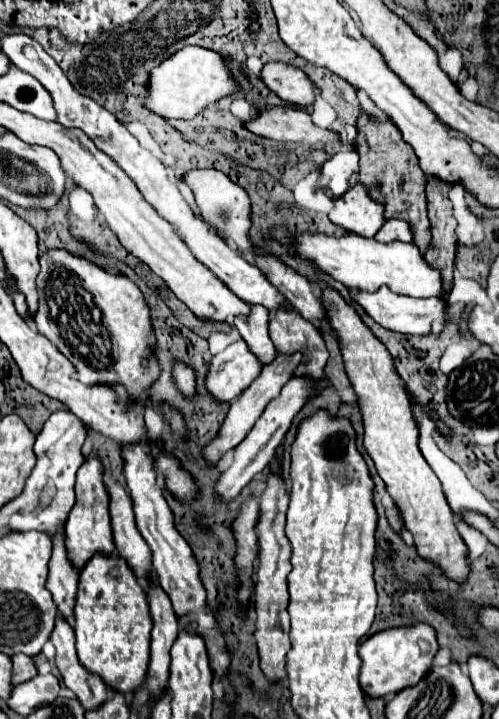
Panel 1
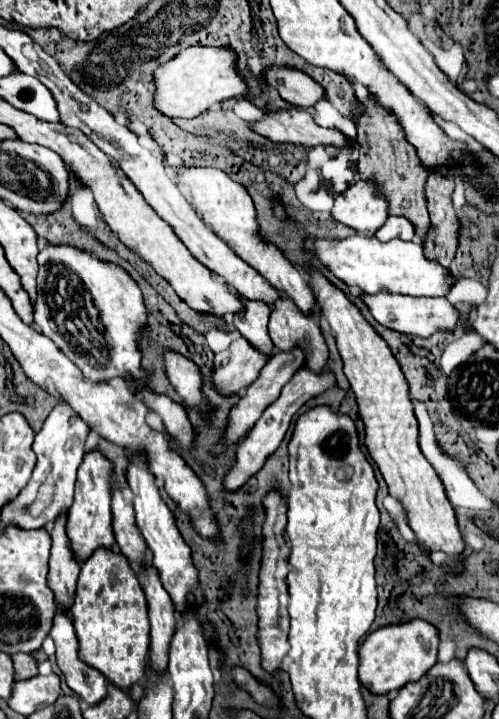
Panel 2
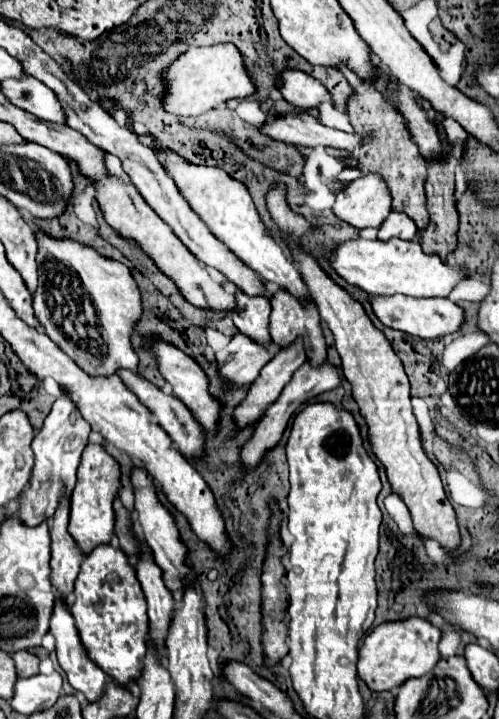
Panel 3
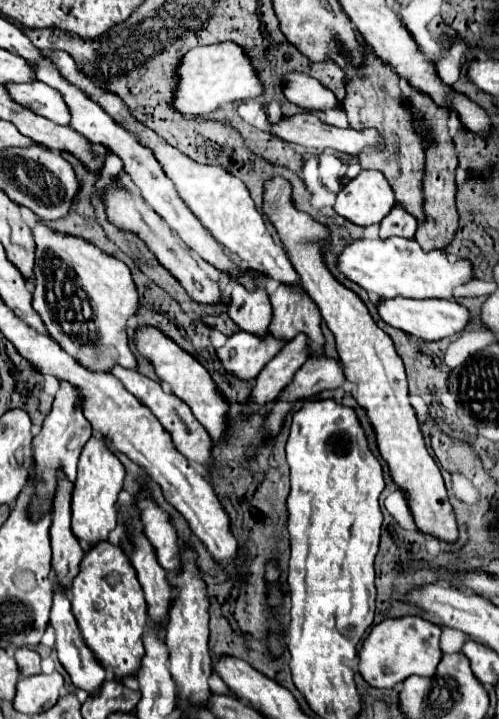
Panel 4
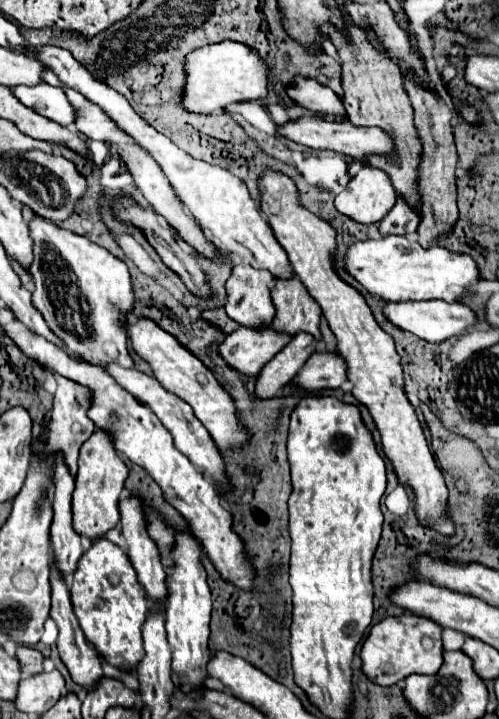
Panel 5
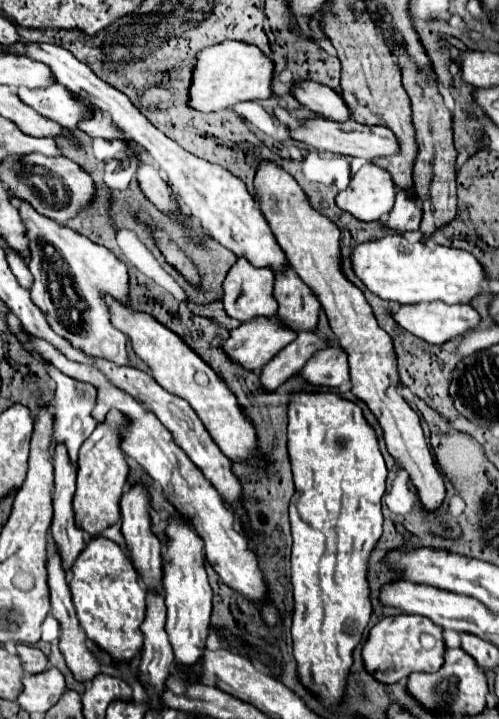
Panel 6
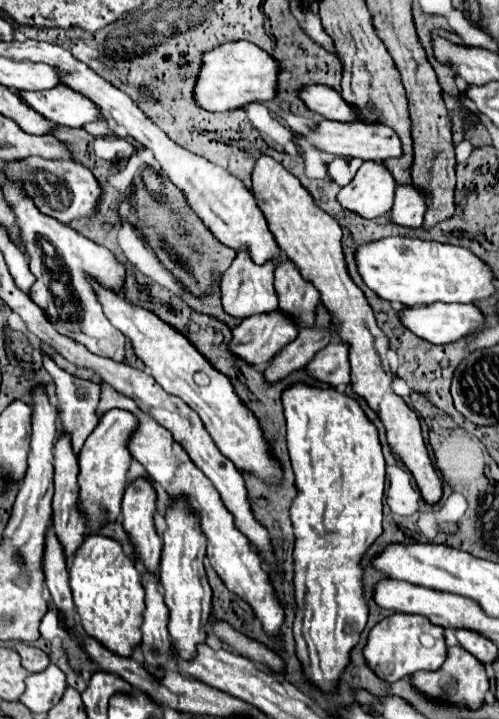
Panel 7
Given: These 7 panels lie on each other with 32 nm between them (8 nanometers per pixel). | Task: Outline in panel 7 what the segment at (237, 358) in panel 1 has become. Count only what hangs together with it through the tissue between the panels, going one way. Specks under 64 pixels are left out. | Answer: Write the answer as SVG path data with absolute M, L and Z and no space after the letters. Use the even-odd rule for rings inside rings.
M280 310L270 314L256 314L242 320L242 324L232 330L232 340L228 344L228 350L234 356L240 356L240 360L248 360L248 364L252 364L254 368L262 368L262 364L270 362L296 336L298 336L298 326Z

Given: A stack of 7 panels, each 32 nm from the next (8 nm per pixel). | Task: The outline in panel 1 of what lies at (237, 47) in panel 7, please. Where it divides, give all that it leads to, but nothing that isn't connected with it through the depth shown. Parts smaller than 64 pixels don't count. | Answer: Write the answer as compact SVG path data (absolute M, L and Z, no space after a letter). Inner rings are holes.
M186 46L152 68L146 86L148 96L144 100L144 106L162 118L194 118L202 108L212 106L238 88L238 84L226 70L224 56L200 46Z

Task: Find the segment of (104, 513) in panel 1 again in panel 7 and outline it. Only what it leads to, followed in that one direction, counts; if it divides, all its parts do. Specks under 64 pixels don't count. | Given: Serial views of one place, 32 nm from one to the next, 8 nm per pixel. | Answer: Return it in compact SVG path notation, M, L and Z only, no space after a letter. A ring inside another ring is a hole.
M108 410L102 420L98 422L98 428L88 436L84 442L80 454L78 454L78 464L80 464L80 512L86 516L86 528L94 526L96 530L104 528L104 518L100 516L100 508L108 512L110 520L120 518L120 502L124 496L124 488L128 484L128 466L130 466L130 452L126 448L132 430L136 428L136 418L126 412L126 410Z

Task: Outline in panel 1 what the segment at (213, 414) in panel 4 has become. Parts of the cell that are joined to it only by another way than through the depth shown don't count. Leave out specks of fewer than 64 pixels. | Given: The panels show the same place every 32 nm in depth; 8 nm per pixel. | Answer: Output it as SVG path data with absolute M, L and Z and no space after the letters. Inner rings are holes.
M176 362L174 364L174 380L178 384L178 388L184 392L184 396L194 396L194 372L192 368L188 368L188 364Z

